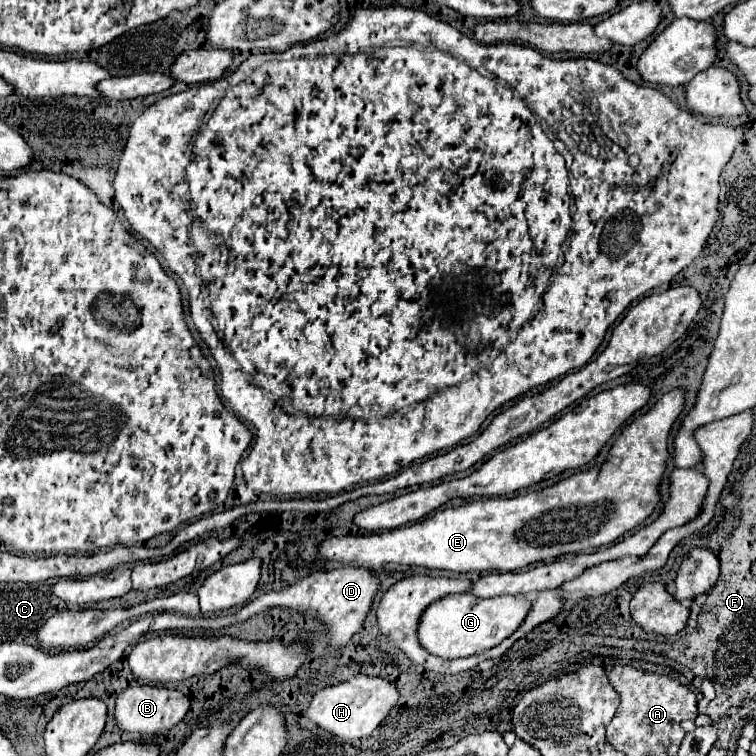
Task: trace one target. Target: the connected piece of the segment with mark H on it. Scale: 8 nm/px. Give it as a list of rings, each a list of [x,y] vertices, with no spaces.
[[[358,675],[354,679],[342,681],[338,685],[328,685],[326,689],[318,691],[310,703],[308,717],[322,729],[340,735],[342,739],[362,739],[370,737],[372,731],[382,723],[382,719],[386,719],[386,715],[398,703],[398,697],[400,693],[392,681],[386,681],[382,677]]]

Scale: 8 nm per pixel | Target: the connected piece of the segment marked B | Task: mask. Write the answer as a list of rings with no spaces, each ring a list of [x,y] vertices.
[[[136,685],[136,687],[128,687],[126,691],[122,691],[118,695],[118,699],[116,699],[116,723],[122,729],[134,731],[134,733],[146,733],[146,735],[166,733],[168,729],[172,729],[176,723],[182,721],[188,707],[190,707],[190,699],[182,691],[166,689],[166,687]]]

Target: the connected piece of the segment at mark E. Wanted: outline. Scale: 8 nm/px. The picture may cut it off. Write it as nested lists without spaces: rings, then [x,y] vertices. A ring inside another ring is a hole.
[[[672,389],[658,399],[658,403],[644,415],[636,417],[616,439],[610,449],[608,459],[600,469],[578,471],[572,477],[540,489],[530,491],[526,495],[504,497],[504,499],[488,499],[466,503],[462,507],[444,509],[436,515],[424,519],[422,523],[404,525],[392,531],[384,531],[380,535],[366,537],[328,537],[320,543],[318,551],[336,563],[354,563],[362,567],[380,569],[388,563],[402,565],[422,565],[428,569],[448,569],[448,571],[520,571],[532,563],[552,561],[566,553],[582,553],[588,549],[596,549],[602,545],[610,545],[634,527],[638,527],[658,505],[660,501],[660,481],[666,471],[668,461],[668,435],[684,409],[684,389]]]

